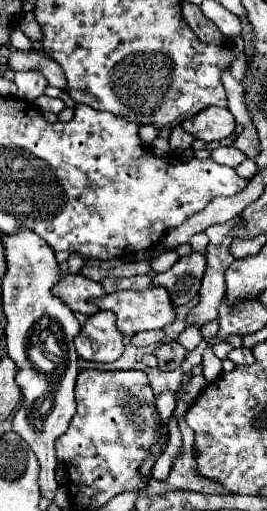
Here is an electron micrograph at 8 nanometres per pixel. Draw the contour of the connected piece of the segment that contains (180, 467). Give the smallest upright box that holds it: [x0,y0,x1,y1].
[141,417,233,495]

